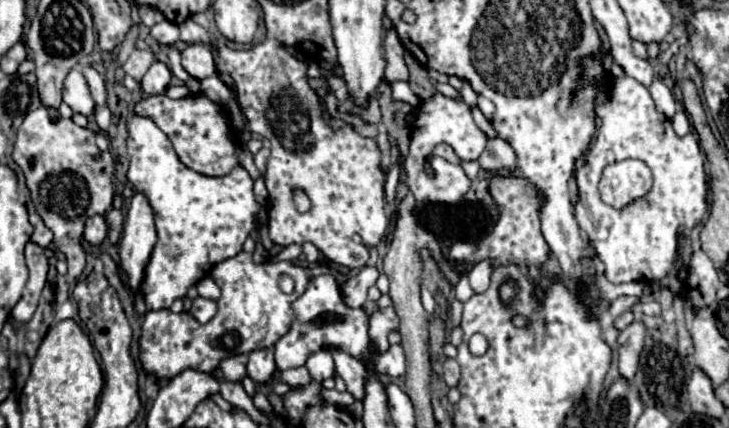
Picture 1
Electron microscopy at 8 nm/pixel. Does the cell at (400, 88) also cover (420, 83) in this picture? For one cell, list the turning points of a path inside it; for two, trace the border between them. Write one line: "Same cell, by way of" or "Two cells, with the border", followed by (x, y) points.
Two cells, with the border (408, 81), (410, 88), (412, 89), (412, 92), (415, 95), (417, 95), (419, 99), (422, 100)

